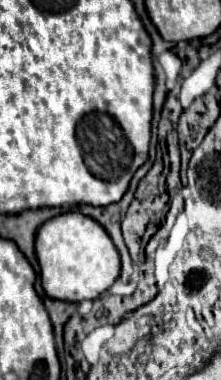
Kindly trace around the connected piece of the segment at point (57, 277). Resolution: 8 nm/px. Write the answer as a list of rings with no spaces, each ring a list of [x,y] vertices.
[[[68,212],[46,220],[36,234],[36,258],[40,264],[40,280],[42,288],[50,298],[66,300],[66,302],[82,302],[82,300],[96,300],[104,290],[108,290],[114,280],[120,276],[120,254],[112,244],[112,238],[96,220],[84,216],[80,212]]]

